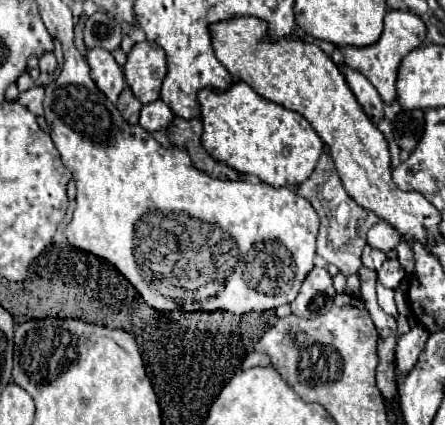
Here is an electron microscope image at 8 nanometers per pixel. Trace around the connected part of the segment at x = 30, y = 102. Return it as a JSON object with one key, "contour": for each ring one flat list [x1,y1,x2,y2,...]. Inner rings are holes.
{"contour":[[33,87,33,89,25,91,25,93,21,93,17,101,19,101,25,109,29,109,31,113,43,115,43,95,45,95,45,89,43,89,43,87]]}

